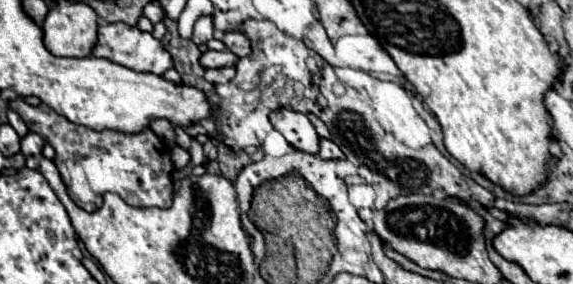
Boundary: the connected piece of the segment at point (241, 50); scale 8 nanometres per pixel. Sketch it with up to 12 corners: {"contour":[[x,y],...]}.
{"contour":[[224,32],[222,42],[238,58],[252,52],[242,32]]}

